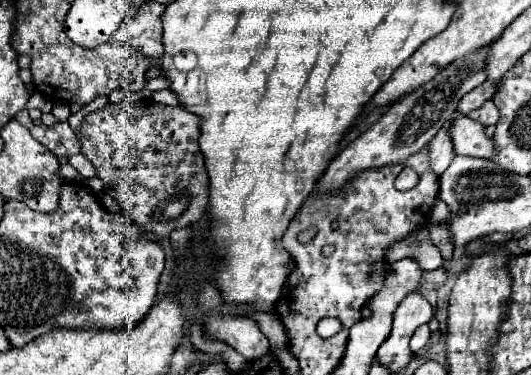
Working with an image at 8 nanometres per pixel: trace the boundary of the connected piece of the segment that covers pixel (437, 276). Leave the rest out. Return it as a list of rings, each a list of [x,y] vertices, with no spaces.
[[[445,268],[435,270],[435,272],[425,272],[425,276],[423,276],[423,280],[421,280],[421,288],[427,288],[427,290],[437,288],[439,284],[443,284],[443,282],[445,282],[445,278],[447,278]]]

